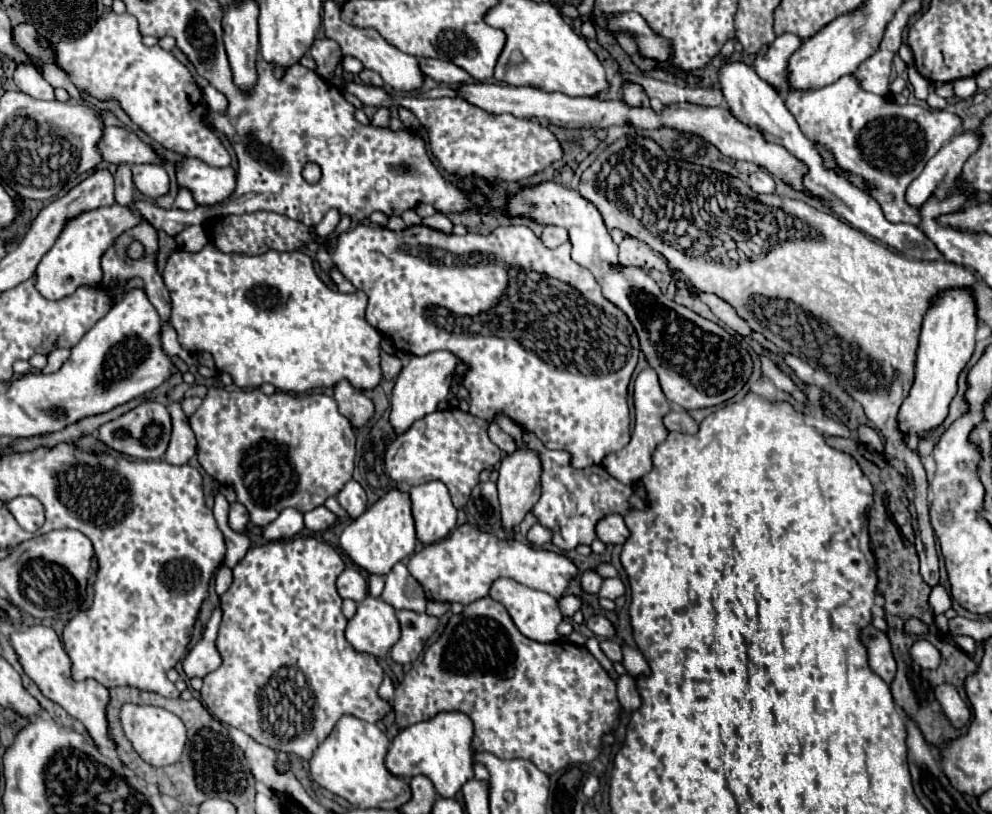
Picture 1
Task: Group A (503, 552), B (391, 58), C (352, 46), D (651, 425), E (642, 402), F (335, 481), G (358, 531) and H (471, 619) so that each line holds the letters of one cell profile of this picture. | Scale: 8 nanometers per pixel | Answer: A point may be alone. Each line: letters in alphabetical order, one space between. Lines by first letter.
A
B C
D E
F
G
H

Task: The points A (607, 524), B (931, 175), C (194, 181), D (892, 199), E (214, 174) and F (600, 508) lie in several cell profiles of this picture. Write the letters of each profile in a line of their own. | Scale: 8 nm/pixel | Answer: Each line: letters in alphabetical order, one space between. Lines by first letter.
A
B
C E
D
F

